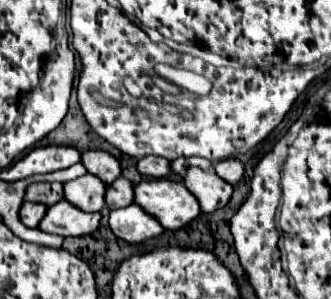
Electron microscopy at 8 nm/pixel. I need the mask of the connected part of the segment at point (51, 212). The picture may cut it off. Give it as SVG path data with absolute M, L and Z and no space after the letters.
M67 200L57 202L55 206L47 208L45 218L41 220L39 228L43 232L59 234L59 236L85 236L97 230L101 220L99 212L83 212Z

